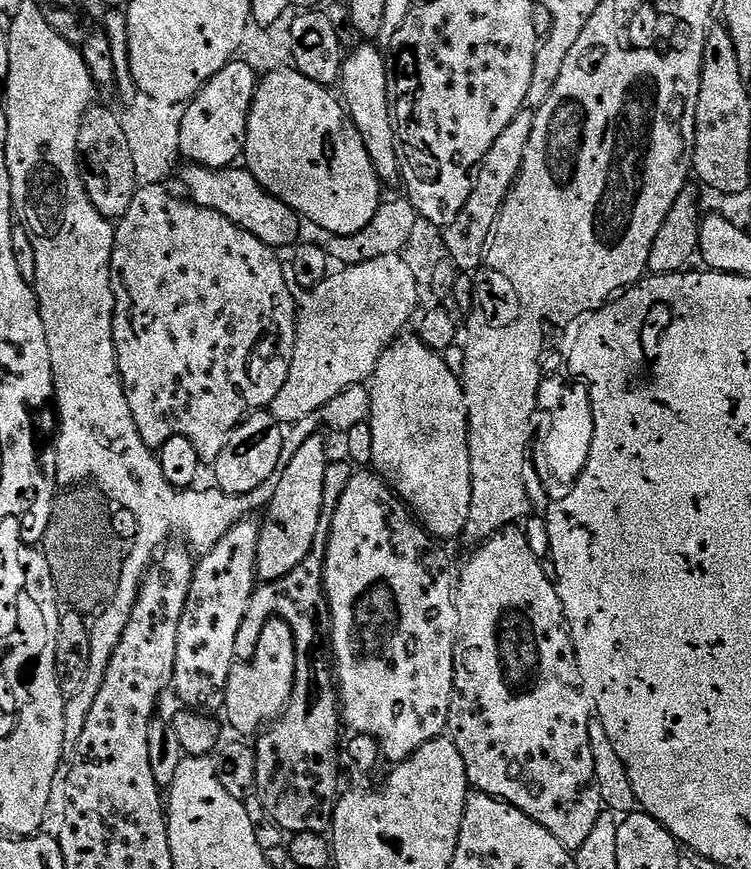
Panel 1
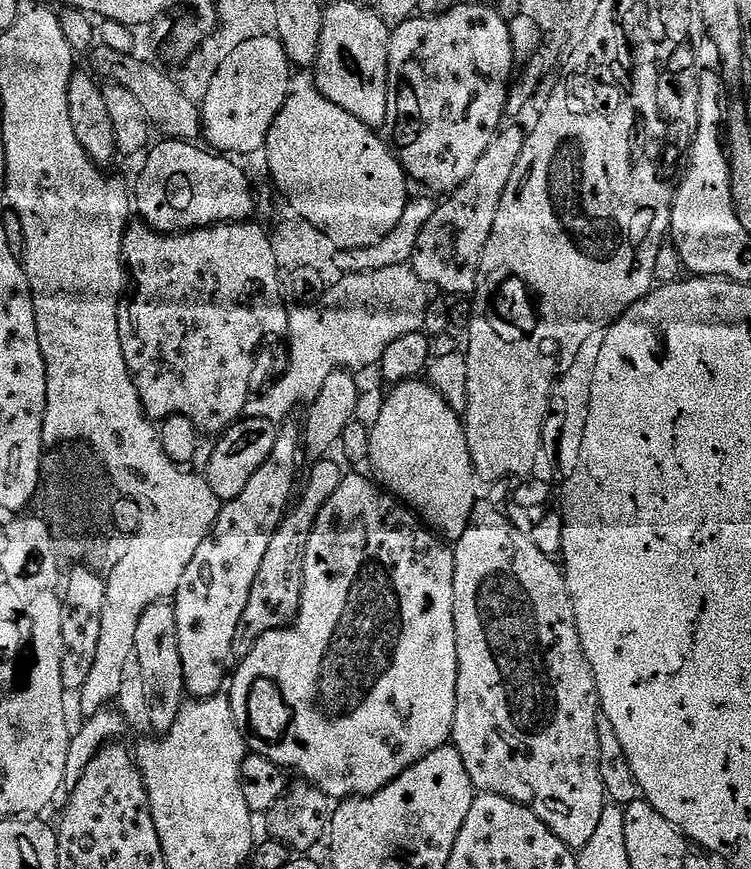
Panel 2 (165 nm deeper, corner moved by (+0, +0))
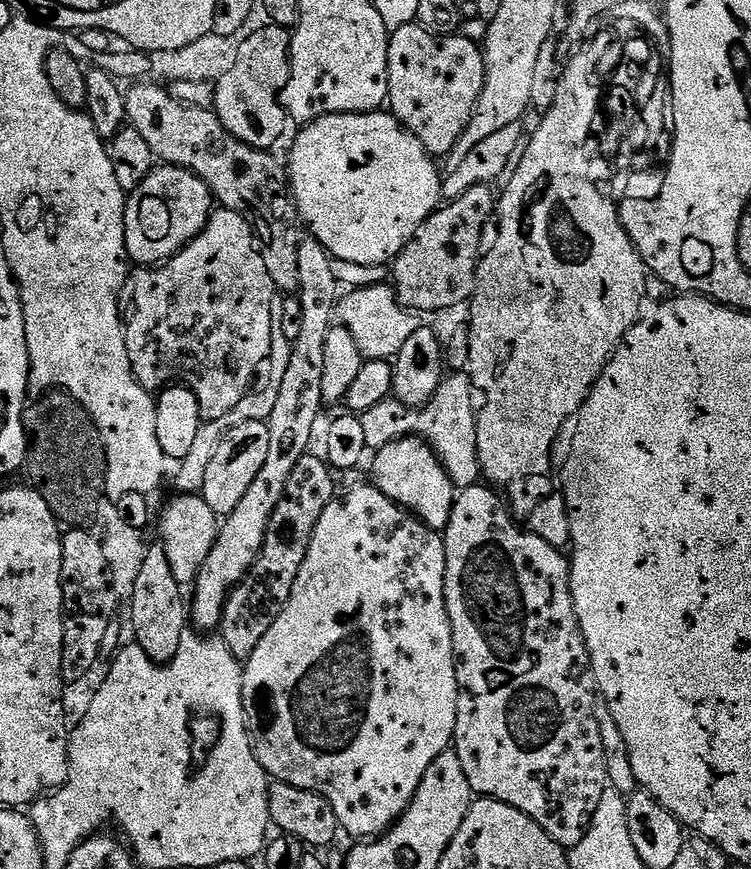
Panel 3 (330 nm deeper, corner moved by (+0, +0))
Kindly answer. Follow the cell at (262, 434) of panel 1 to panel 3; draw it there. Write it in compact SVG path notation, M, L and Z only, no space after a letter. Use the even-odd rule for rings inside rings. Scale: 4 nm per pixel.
M263 420L242 422L242 426L234 426L226 438L222 438L222 446L214 450L214 458L210 458L210 466L206 466L206 482L204 483L203 497L206 506L214 510L217 518L229 516L242 502L246 490L258 478L262 465L266 462L266 454L270 451L270 430Z

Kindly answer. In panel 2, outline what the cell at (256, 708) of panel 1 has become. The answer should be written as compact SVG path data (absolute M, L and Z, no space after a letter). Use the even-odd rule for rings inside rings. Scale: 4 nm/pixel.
M345 475L344 481L338 486L338 490L334 490L330 502L322 506L314 522L310 542L306 542L304 551L301 604L294 623L266 633L252 647L250 654L237 663L240 665L237 666L236 673L234 668L230 676L234 722L244 735L247 751L269 759L289 773L297 772L297 777L303 778L336 802L354 796L374 795L394 782L394 778L398 778L410 766L414 766L414 762L449 743L456 713L458 646L454 630L454 551L435 532L425 527L411 508L401 504L395 496L385 492L379 484L365 476Z

